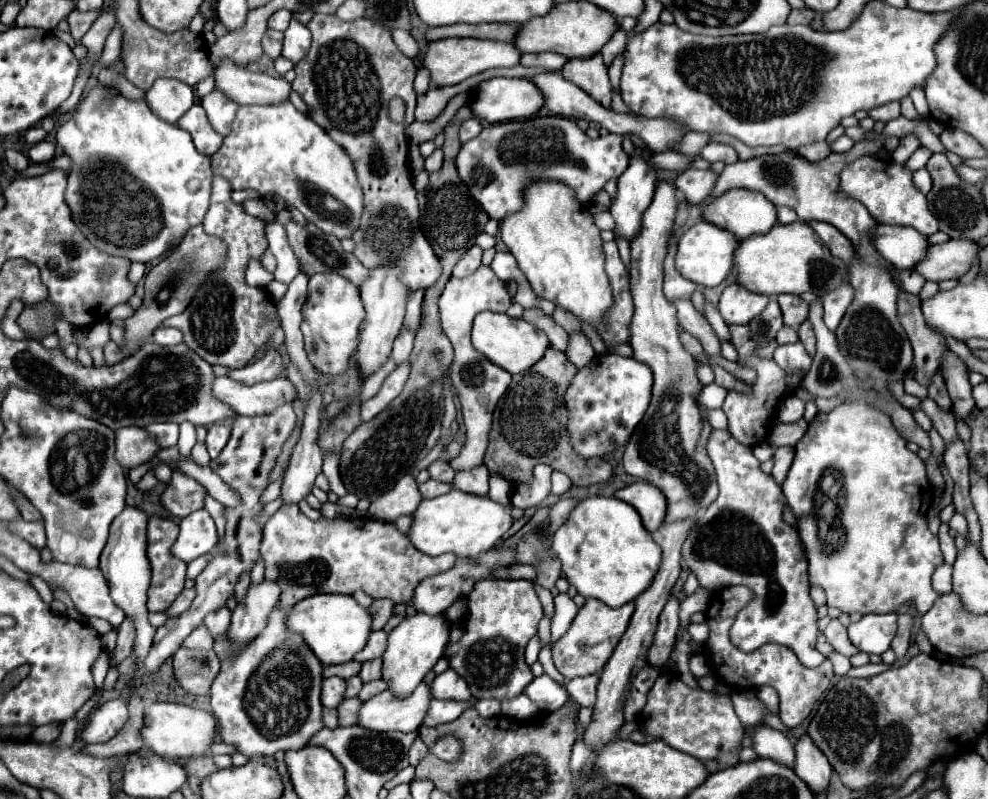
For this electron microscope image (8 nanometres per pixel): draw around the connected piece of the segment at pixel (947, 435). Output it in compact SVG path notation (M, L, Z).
M929 397L921 399L921 411L925 411L929 415L929 419L933 421L933 427L939 431L939 435L945 439L945 443L949 443L951 439L957 437L957 429L955 429L955 415L951 411L943 411L941 407L937 407L937 403Z

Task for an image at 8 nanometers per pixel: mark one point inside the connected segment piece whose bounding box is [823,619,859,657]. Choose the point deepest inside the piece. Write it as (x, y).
(836, 634)

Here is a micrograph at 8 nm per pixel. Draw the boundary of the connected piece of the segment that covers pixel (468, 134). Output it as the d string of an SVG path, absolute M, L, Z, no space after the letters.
M471 117L469 121L463 121L463 125L461 125L461 129L459 129L459 139L461 139L461 143L477 137L477 135L481 133L481 129L483 129L483 125L481 125L481 121L479 121L477 117Z

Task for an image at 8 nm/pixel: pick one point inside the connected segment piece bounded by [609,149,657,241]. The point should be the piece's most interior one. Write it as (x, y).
(635, 188)

